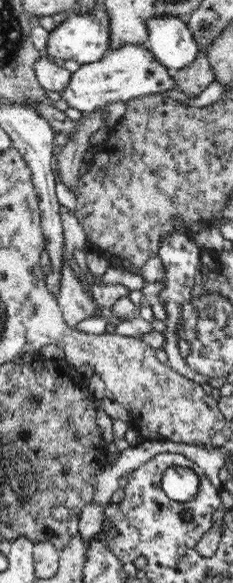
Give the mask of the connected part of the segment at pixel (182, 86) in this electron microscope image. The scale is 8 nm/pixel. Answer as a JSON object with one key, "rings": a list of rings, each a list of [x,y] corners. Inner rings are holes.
{"rings":[[[205,49],[197,54],[191,64],[177,72],[172,72],[174,88],[189,96],[201,94],[213,81],[215,71],[206,56]]]}

